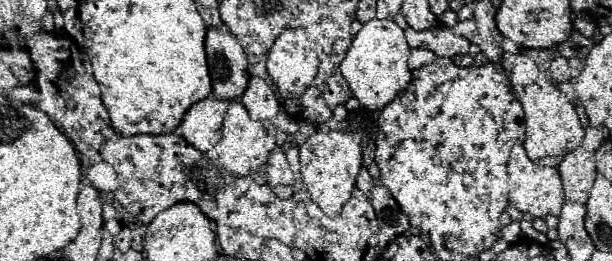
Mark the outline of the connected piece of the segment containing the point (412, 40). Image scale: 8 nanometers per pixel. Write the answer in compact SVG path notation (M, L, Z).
M437 26L431 30L413 30L407 28L407 44L409 48L429 48L433 50L437 56L445 56L445 58L453 58L457 54L467 54L471 42L463 36L459 36L453 28L449 26Z

